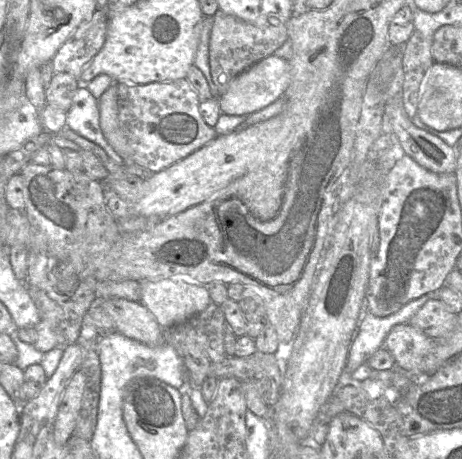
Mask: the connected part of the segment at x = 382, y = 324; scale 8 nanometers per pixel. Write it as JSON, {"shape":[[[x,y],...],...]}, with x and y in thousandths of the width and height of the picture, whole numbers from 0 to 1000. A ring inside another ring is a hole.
{"shape":[[[946,638],[920,641],[885,656],[859,680],[835,691],[816,691],[794,678],[781,695],[775,721],[760,747],[749,797],[729,847],[755,837],[781,843],[784,830],[764,828],[762,813],[792,791],[820,758],[831,756],[835,734],[855,708],[883,704],[924,654],[942,647],[946,647]]]}

